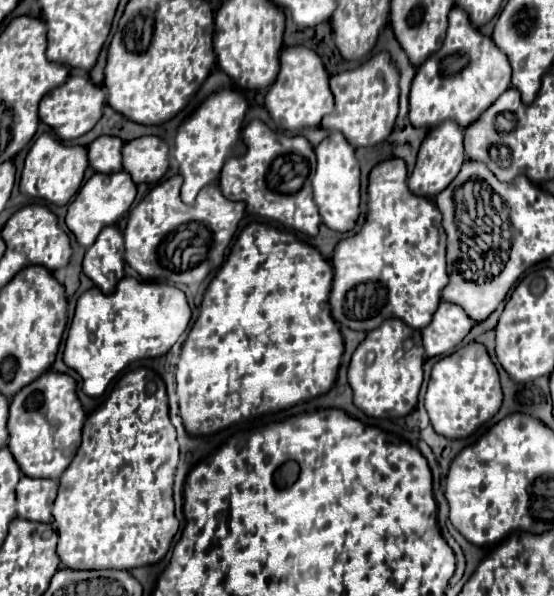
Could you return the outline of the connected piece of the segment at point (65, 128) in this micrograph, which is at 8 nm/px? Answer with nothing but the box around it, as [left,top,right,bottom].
[39,75,105,141]

